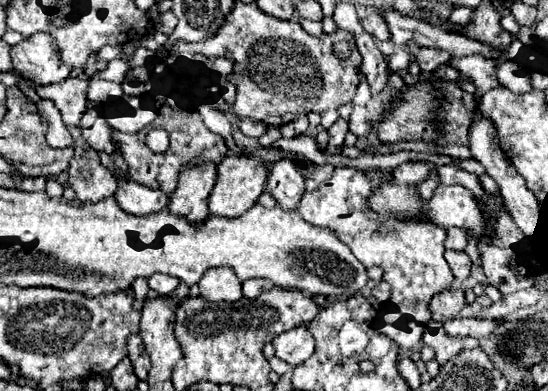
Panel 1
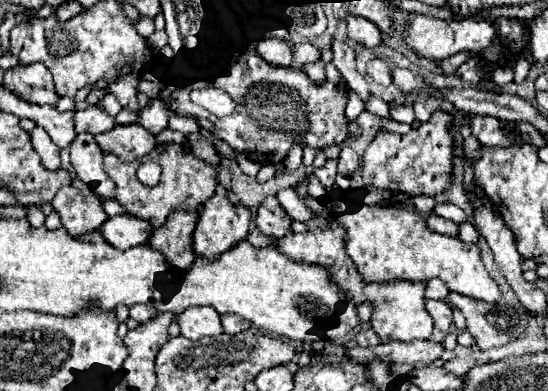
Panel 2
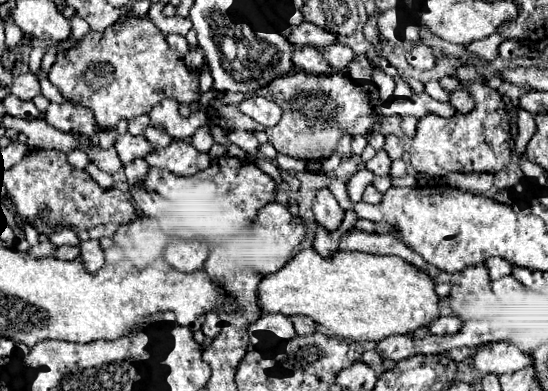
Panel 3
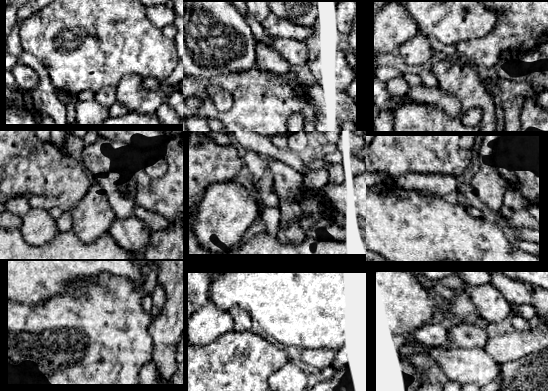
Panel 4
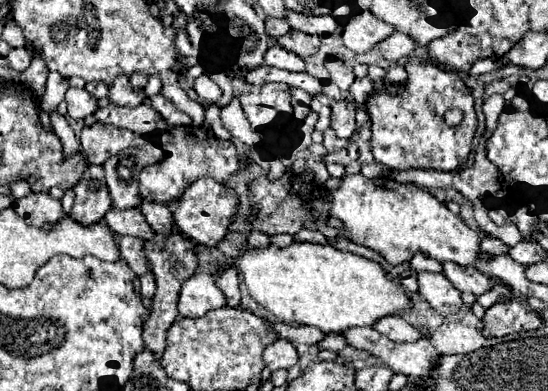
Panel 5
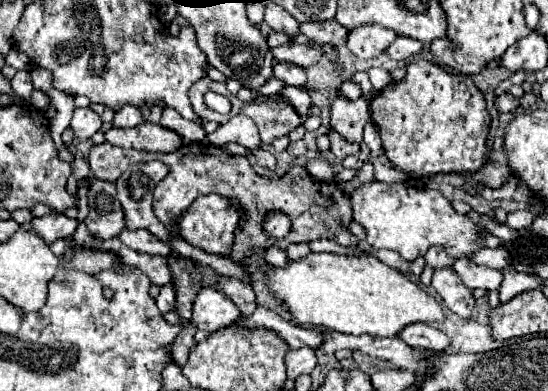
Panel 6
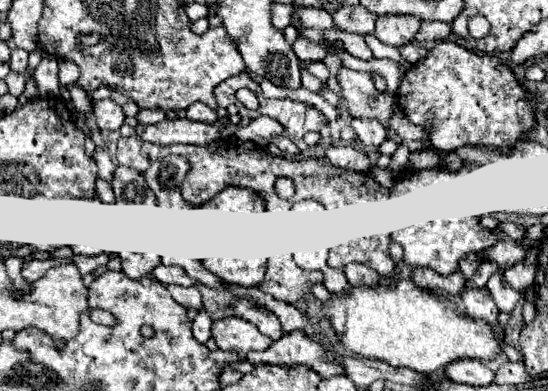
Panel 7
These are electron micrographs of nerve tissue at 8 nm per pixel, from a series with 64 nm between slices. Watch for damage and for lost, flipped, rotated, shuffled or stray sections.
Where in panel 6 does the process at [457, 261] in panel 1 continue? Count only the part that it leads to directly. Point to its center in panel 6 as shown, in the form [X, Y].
[446, 282]

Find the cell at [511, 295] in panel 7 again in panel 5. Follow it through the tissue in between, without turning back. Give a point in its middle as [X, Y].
[465, 279]

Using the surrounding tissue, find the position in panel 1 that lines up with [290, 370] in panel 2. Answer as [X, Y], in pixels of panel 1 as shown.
[311, 330]

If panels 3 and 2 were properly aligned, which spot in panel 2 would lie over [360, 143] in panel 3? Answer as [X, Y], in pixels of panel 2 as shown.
[310, 148]

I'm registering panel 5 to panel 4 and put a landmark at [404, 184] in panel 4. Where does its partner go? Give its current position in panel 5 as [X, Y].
[399, 177]

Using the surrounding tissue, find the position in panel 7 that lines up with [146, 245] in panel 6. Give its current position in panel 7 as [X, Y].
[180, 278]

